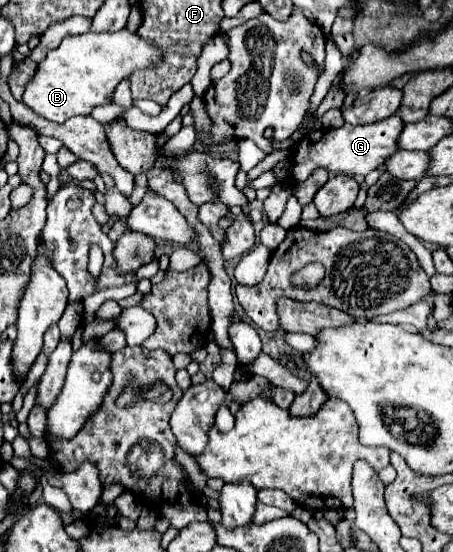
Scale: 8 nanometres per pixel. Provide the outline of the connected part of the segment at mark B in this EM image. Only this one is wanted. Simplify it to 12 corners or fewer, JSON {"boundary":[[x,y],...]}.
{"boundary":[[84,33],[50,51],[24,103],[54,123],[112,103],[160,65],[138,33]]}

